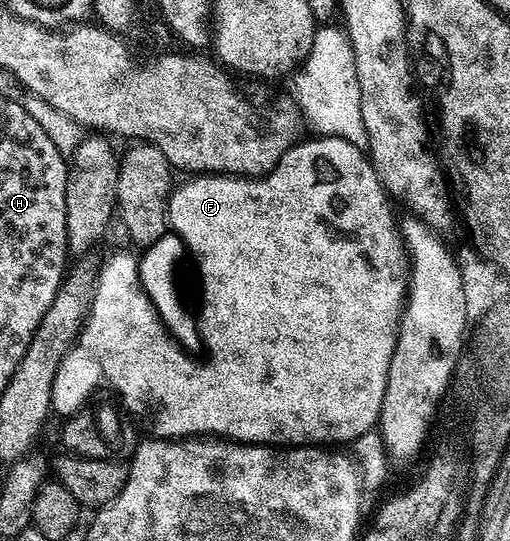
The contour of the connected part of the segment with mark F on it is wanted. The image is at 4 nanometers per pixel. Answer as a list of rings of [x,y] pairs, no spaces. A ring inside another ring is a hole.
[[[319,136],[318,141],[309,141],[303,139],[297,145],[293,145],[290,150],[280,159],[280,163],[271,173],[266,174],[261,179],[239,179],[233,175],[198,175],[193,179],[186,179],[182,186],[175,188],[170,194],[170,208],[168,210],[168,225],[171,230],[179,237],[188,250],[189,256],[194,256],[198,260],[198,277],[202,280],[202,310],[196,313],[198,330],[201,333],[202,343],[205,352],[210,352],[210,358],[203,365],[197,365],[193,356],[183,352],[181,346],[174,341],[173,337],[167,332],[161,319],[158,317],[154,305],[147,297],[138,277],[138,264],[136,257],[130,253],[118,253],[115,257],[110,257],[106,261],[106,266],[100,269],[100,274],[96,279],[94,289],[94,301],[90,305],[90,316],[86,319],[86,324],[82,326],[81,333],[78,334],[78,340],[74,346],[66,352],[64,359],[60,363],[60,367],[56,371],[56,379],[52,379],[52,399],[50,400],[50,408],[55,414],[69,415],[78,412],[87,404],[86,396],[94,389],[94,384],[103,377],[116,392],[122,396],[122,401],[126,404],[125,412],[127,414],[135,413],[148,428],[151,429],[153,436],[158,439],[194,439],[199,435],[213,435],[218,439],[229,439],[239,443],[249,443],[251,445],[268,445],[271,447],[330,447],[335,443],[333,441],[345,441],[351,443],[365,432],[373,430],[378,424],[378,416],[382,410],[382,400],[384,399],[384,391],[386,390],[386,380],[388,379],[388,367],[392,359],[392,351],[396,347],[396,339],[398,338],[398,324],[402,321],[402,311],[408,300],[408,278],[411,272],[410,258],[406,248],[406,242],[402,239],[402,231],[399,222],[394,222],[394,213],[390,210],[392,206],[391,198],[388,196],[385,187],[382,186],[382,180],[378,178],[373,164],[365,152],[359,146],[348,143],[339,137],[323,137]]]

